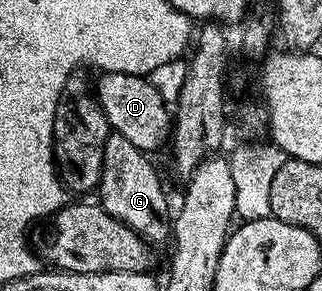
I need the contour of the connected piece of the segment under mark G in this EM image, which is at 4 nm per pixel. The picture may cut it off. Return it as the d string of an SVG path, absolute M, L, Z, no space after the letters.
M110 132L103 155L100 206L127 227L133 228L147 242L168 242L171 237L171 209L169 213L169 201L165 198L165 189L161 186L156 167L149 162L150 154L135 147L135 143L130 143L128 139L123 139L123 135Z

